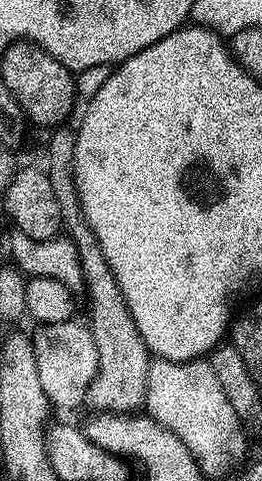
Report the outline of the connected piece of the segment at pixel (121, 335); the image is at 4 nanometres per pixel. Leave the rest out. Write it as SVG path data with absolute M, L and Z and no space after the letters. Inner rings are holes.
M59 126L48 136L51 137L47 140L45 171L49 182L53 182L53 194L57 194L57 206L61 206L66 239L71 240L73 246L77 246L87 308L91 311L89 327L93 334L93 346L97 346L97 374L93 382L89 382L85 404L86 407L91 407L92 413L135 414L146 402L146 384L153 357L141 338L141 330L137 330L137 322L133 322L133 314L129 314L129 306L125 306L125 298L117 286L117 278L113 278L113 270L109 270L109 262L105 262L105 254L101 251L97 236L93 234L93 230L89 230L89 222L85 222L85 214L81 210L75 185L73 167L75 132L67 129L67 126Z

